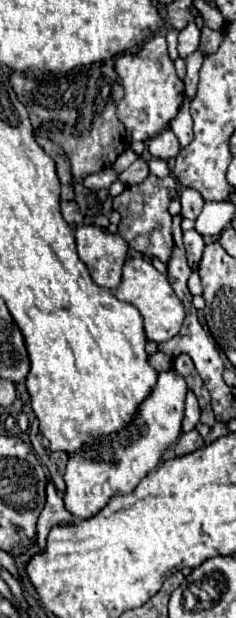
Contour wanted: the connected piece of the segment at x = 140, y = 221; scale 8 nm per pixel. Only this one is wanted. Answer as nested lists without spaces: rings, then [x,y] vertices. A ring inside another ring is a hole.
[[[147,177],[139,185],[129,185],[121,195],[113,199],[113,209],[121,215],[119,235],[129,239],[129,247],[139,251],[143,257],[155,257],[161,263],[171,259],[173,237],[171,237],[171,215],[167,211],[171,199],[177,195],[177,183],[173,177]]]

